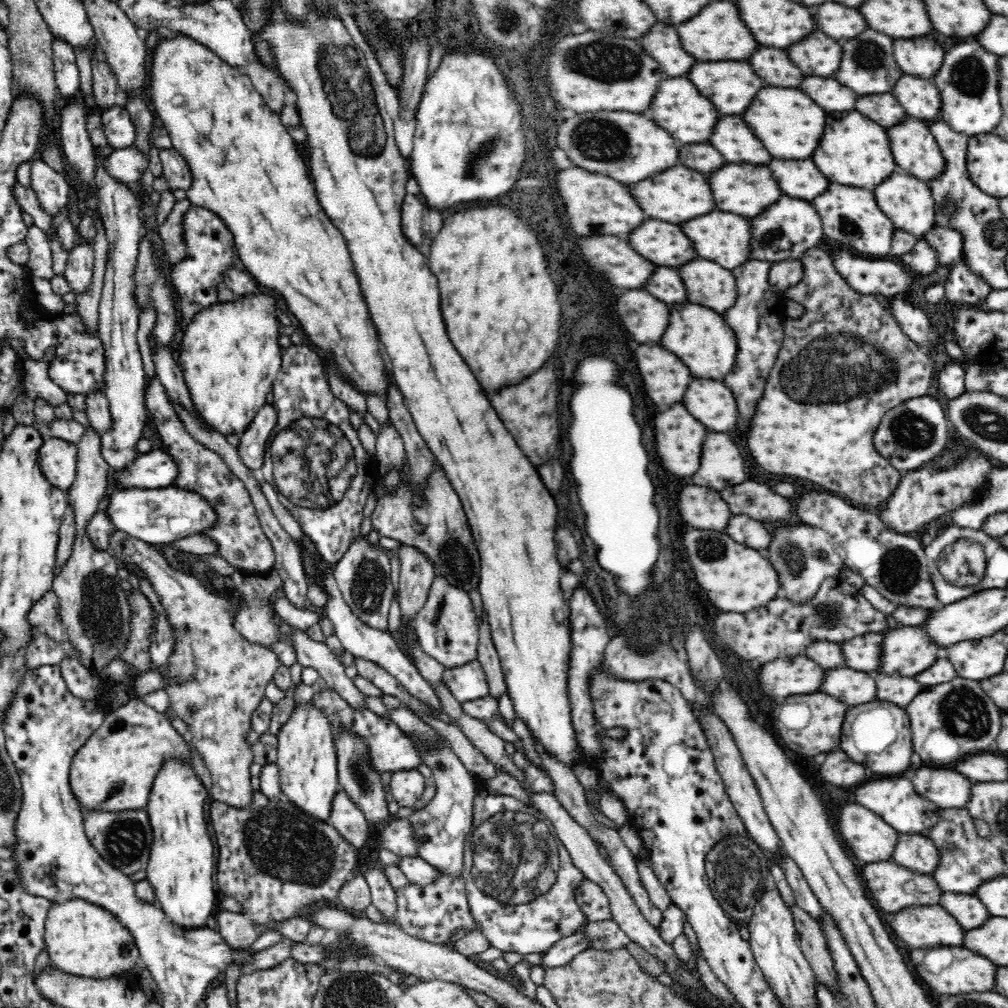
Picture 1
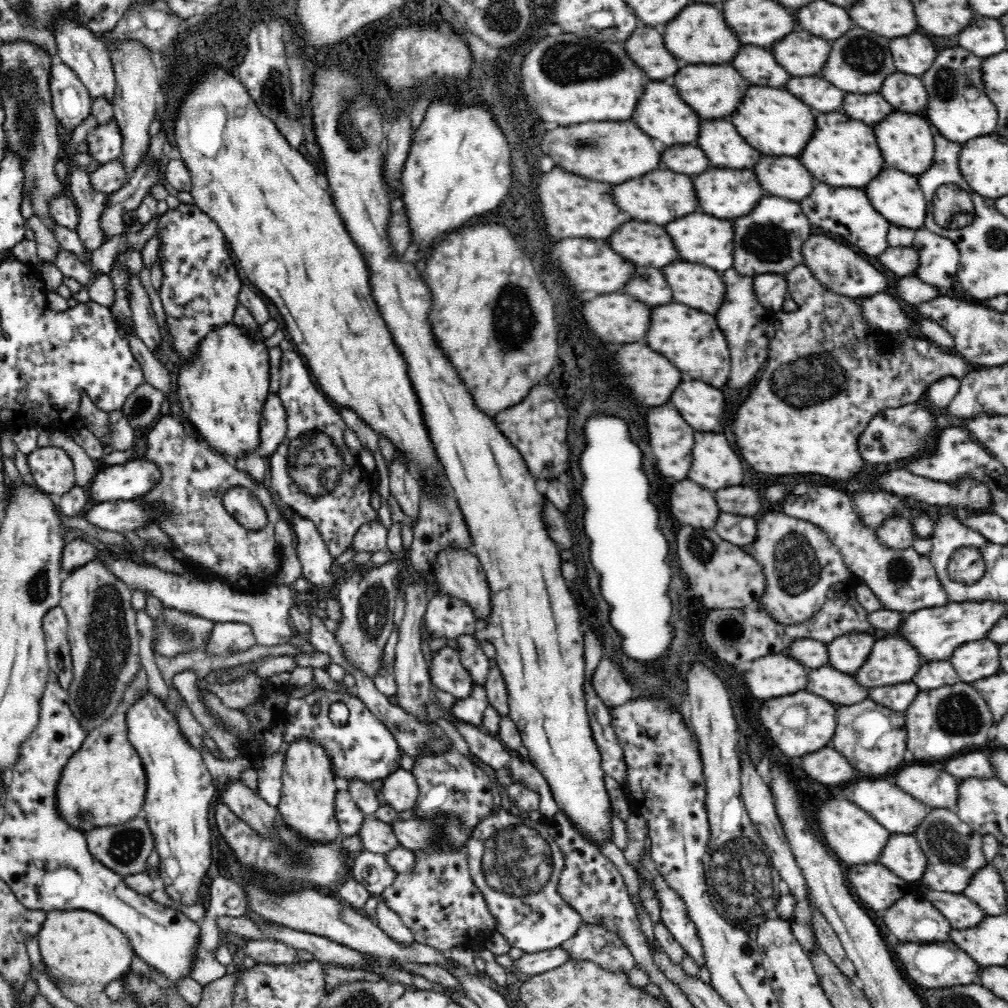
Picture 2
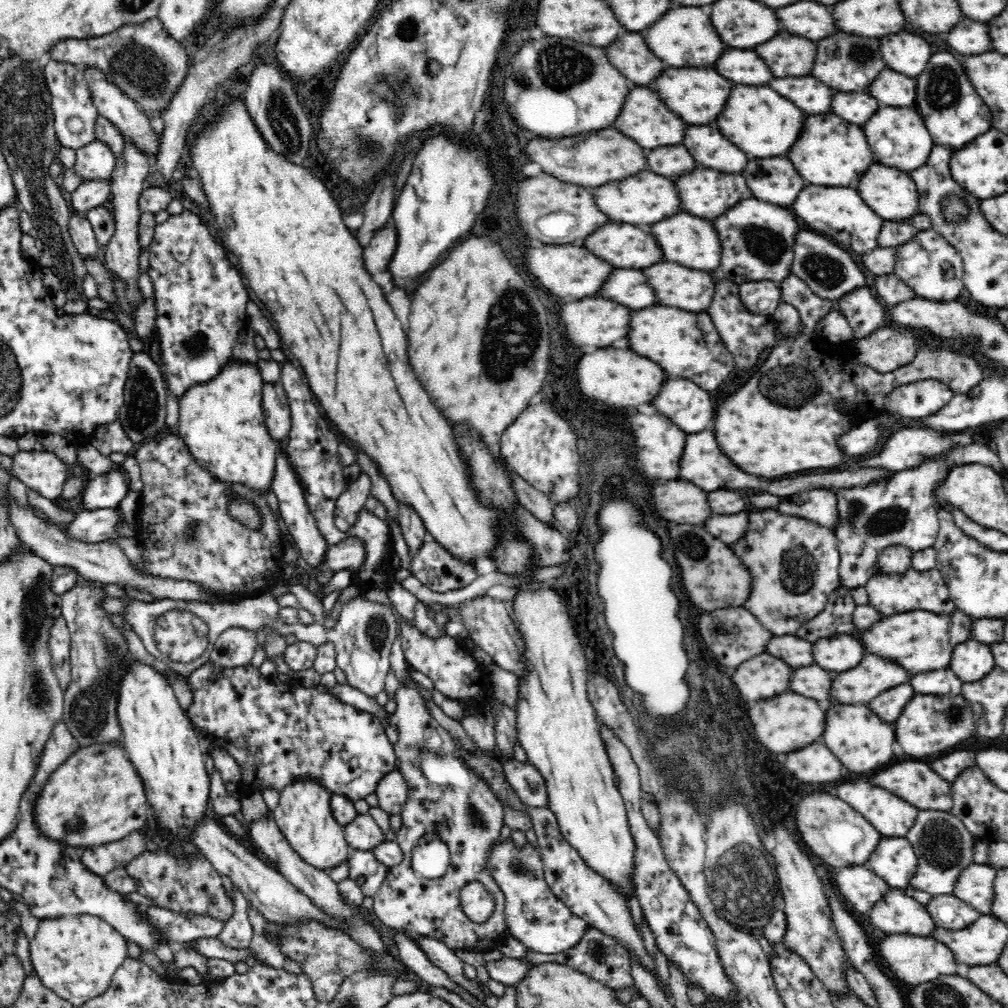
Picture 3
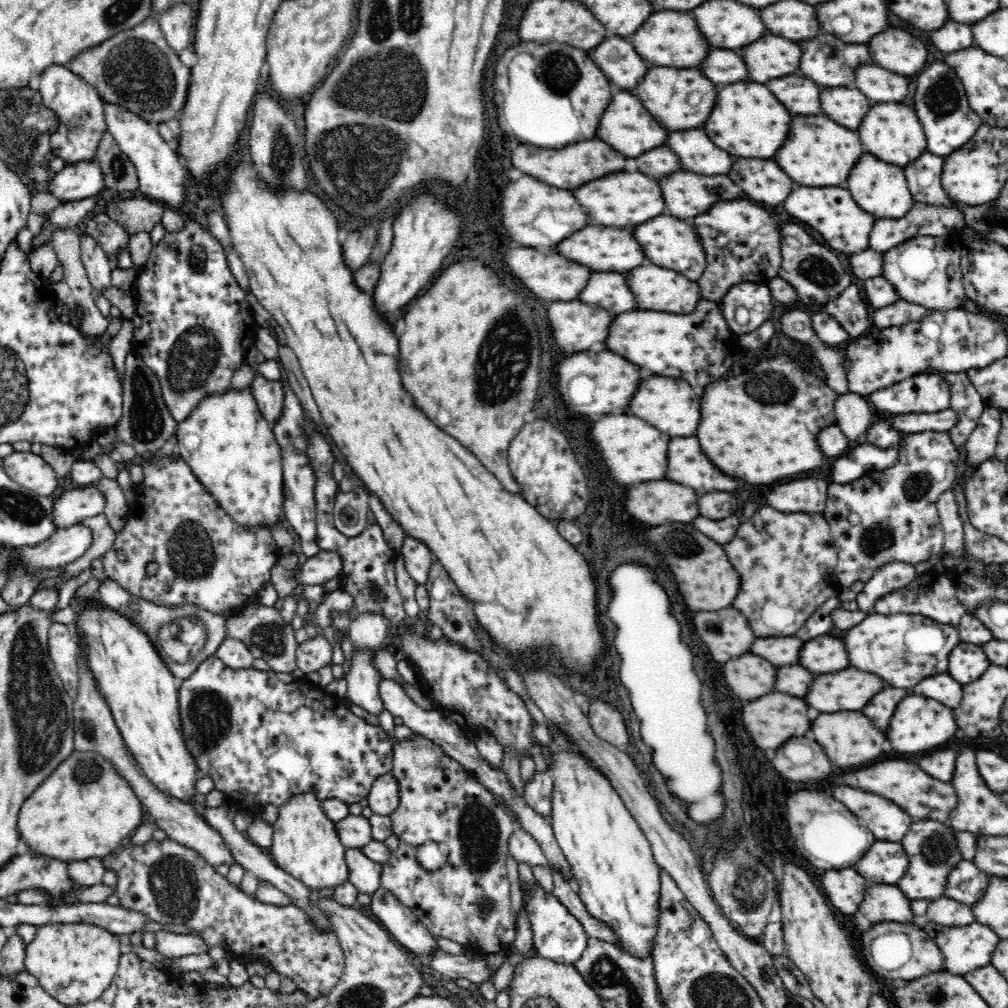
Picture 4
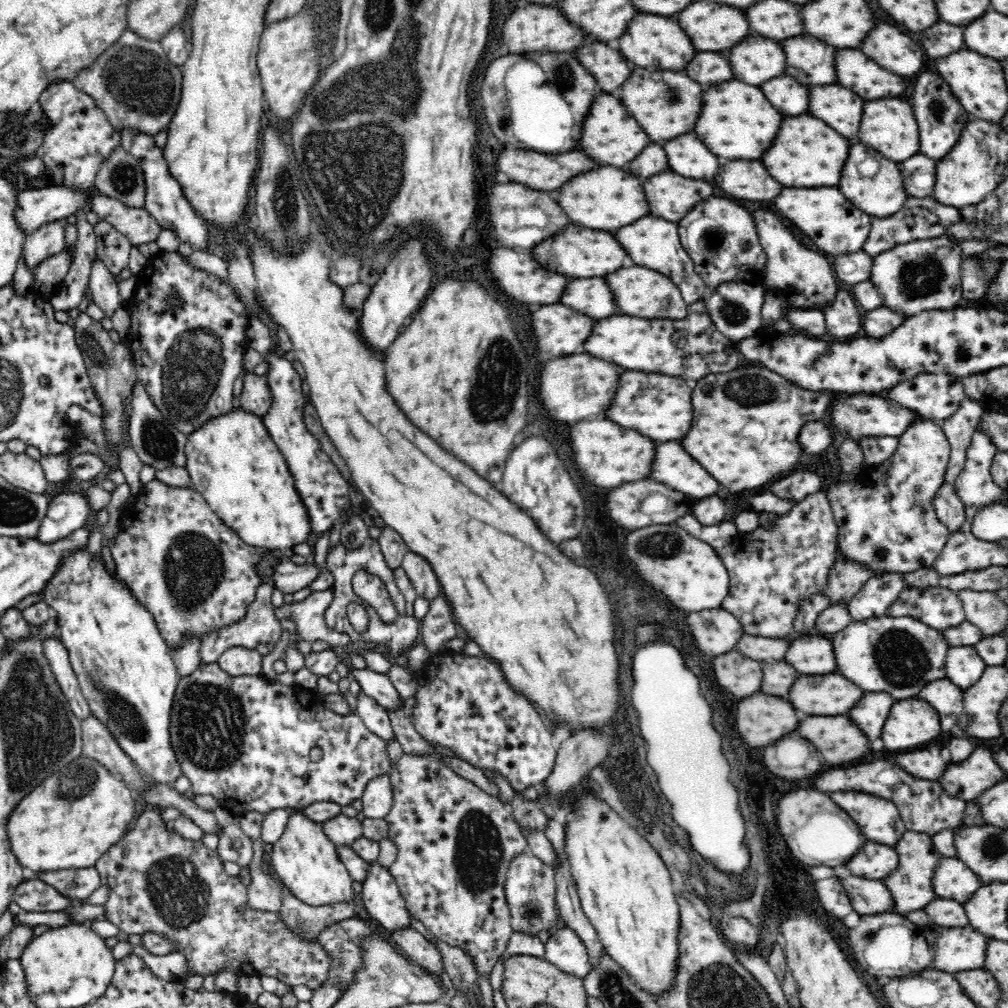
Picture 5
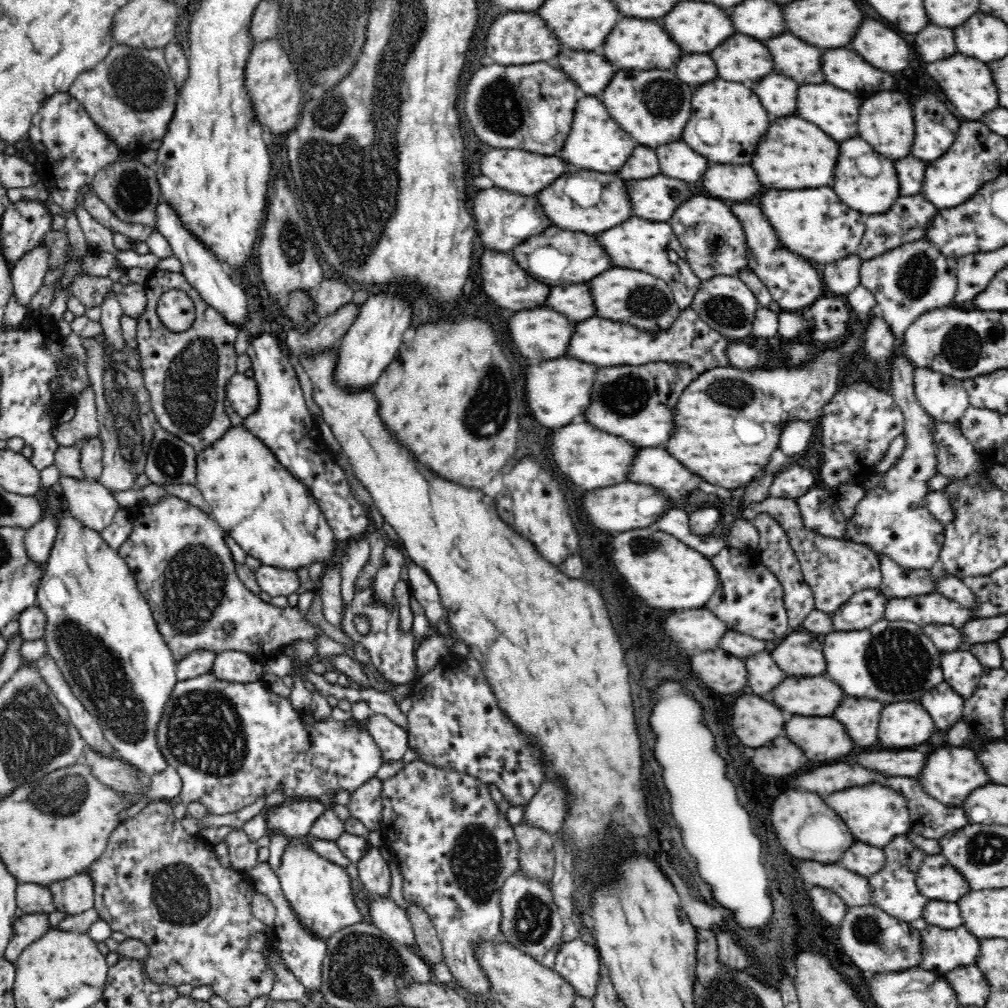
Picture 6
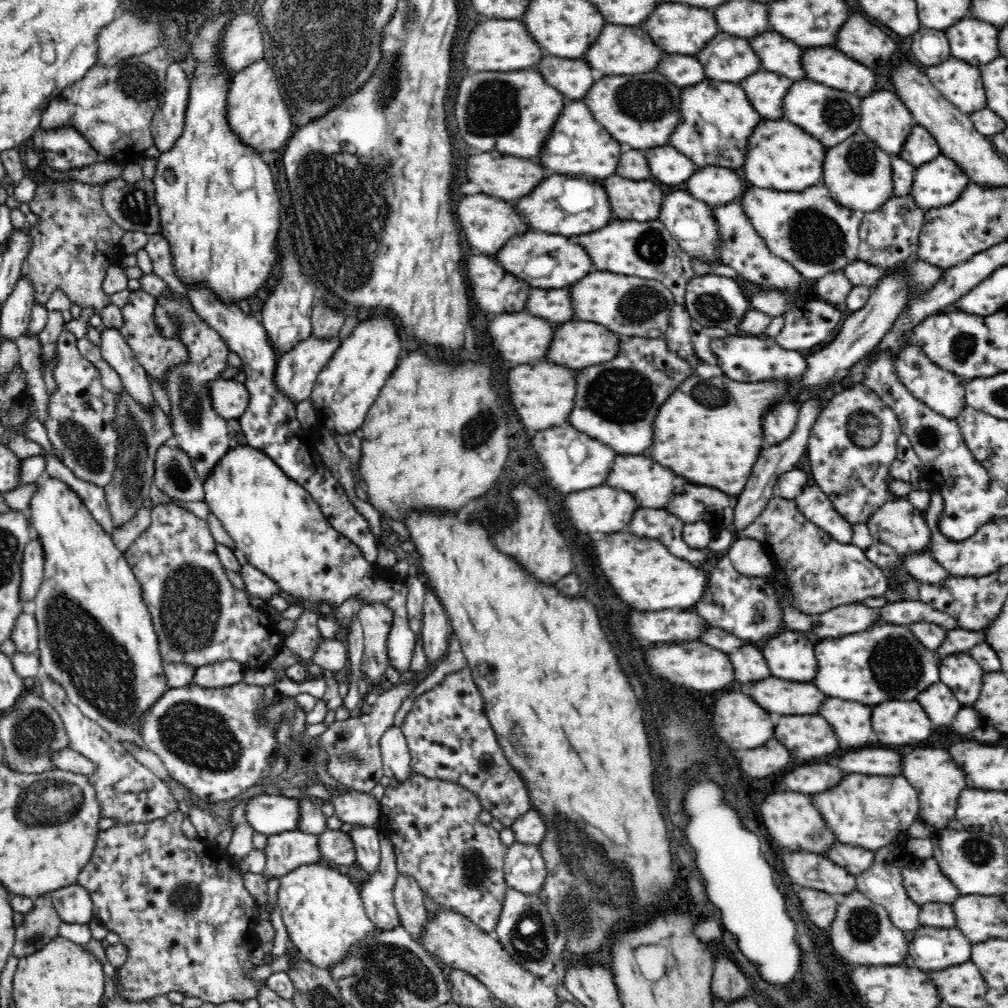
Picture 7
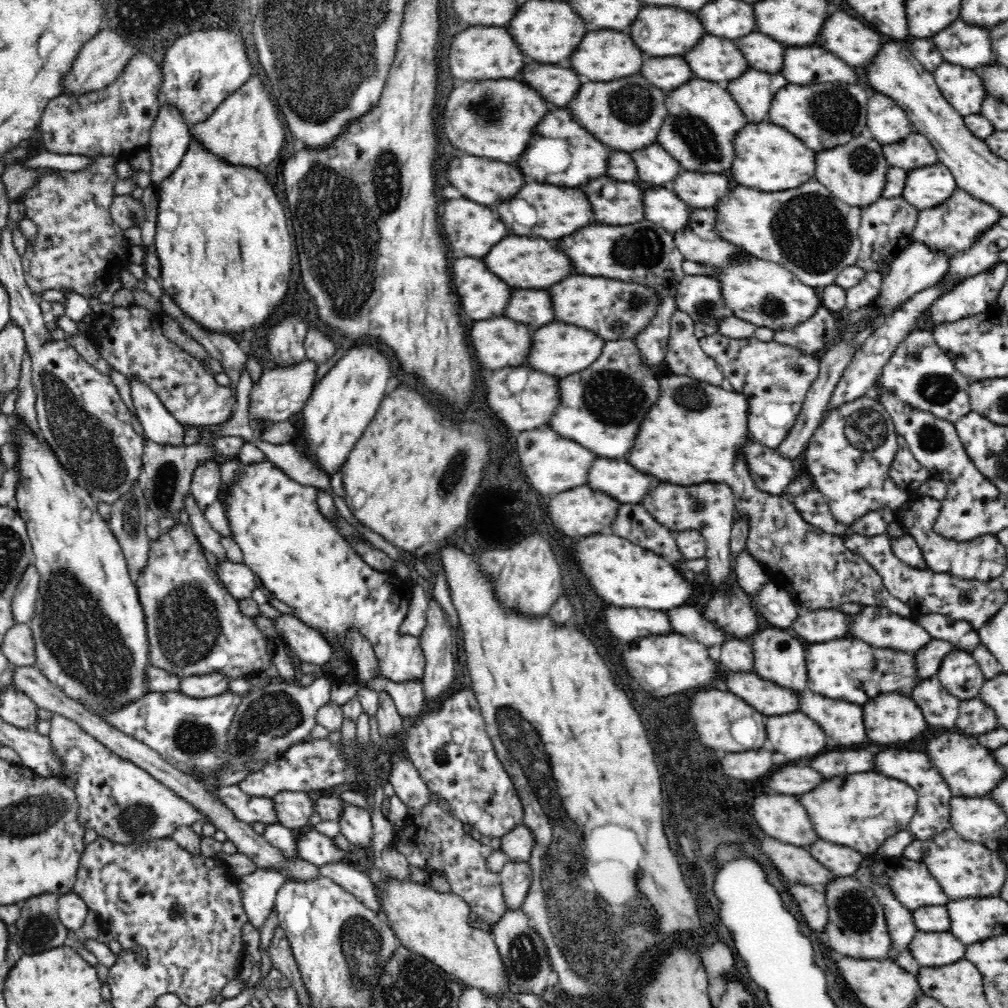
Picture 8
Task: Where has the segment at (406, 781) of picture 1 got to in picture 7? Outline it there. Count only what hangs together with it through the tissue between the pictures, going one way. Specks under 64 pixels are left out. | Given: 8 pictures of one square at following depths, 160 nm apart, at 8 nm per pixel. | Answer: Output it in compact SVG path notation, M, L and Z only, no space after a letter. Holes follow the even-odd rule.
M350 791L345 794L337 794L330 802L334 809L334 815L342 822L348 824L360 824L364 826L381 826L381 809L371 793Z

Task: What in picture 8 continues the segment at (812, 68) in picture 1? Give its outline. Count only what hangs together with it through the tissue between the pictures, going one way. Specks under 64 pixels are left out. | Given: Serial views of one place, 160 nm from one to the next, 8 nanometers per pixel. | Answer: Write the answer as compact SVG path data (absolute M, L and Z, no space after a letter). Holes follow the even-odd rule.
M710 34L702 36L700 44L696 44L692 52L684 54L684 60L688 60L690 70L696 78L712 82L734 80L748 68L744 56L738 52L732 40Z

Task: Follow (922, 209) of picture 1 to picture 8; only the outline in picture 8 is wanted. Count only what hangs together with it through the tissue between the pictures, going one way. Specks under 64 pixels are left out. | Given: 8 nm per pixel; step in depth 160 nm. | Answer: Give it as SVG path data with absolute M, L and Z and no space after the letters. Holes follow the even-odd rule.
M860 135L848 141L848 144L818 154L818 170L816 178L822 184L828 184L826 188L846 204L850 206L864 207L876 202L882 197L882 188L886 182L888 166L881 153L881 145L877 140L869 140Z

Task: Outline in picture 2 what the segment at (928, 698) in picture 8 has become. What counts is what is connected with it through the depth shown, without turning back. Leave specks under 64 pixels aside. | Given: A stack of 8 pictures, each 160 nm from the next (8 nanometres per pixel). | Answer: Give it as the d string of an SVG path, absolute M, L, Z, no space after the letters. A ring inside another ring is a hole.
M946 660L923 662L911 681L918 685L920 691L934 690L944 685L961 682L952 663L946 662Z

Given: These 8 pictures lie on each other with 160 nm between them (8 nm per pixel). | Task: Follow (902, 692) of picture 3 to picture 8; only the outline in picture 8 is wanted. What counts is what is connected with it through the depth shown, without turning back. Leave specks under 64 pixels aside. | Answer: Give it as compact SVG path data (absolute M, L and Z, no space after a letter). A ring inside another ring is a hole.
M808 690L800 694L799 710L812 716L812 720L824 728L826 736L836 746L856 746L868 740L862 720L862 706L842 700L828 700Z

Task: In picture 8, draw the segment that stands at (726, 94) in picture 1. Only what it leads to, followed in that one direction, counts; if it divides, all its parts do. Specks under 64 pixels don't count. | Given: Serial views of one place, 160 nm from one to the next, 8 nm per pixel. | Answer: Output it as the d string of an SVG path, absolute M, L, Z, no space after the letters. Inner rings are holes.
M628 76L614 82L586 82L578 90L570 112L576 116L576 122L602 144L624 152L654 144L667 116L664 92L660 92L660 88L652 88L642 76Z

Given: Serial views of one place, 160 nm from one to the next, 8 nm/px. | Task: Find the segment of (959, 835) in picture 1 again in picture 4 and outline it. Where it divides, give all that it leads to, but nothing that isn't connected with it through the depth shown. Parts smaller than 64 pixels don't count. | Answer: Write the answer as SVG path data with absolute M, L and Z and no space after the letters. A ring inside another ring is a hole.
M934 820L911 823L900 843L908 855L908 866L904 876L895 882L906 898L911 901L933 901L943 896L948 872L963 859L960 851L957 850L957 843L954 839L955 831L949 824L938 823Z

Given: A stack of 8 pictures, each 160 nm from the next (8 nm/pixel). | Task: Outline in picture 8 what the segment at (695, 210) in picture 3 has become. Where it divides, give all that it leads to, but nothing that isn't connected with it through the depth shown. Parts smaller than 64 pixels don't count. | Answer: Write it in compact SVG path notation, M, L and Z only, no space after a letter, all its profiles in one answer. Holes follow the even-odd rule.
M592 180L590 184L582 186L584 194L590 198L594 220L602 224L616 224L625 226L641 222L644 218L642 213L642 190L628 182L616 182L618 194L608 200L600 192L600 180Z

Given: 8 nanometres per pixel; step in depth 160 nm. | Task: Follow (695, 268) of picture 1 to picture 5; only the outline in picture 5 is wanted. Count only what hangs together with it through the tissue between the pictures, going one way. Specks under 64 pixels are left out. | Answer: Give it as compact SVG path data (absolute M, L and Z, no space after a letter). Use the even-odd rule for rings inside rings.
M620 268L614 274L606 276L606 282L614 294L618 314L636 316L643 319L680 320L687 315L688 305L680 294L680 289L668 277L649 268Z

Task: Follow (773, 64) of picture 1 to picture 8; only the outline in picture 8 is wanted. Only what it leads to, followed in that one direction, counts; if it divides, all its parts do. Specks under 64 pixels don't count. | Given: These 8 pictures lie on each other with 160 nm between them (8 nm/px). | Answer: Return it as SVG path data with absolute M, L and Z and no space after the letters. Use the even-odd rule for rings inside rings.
M678 56L644 58L642 76L660 90L674 90L692 78L688 64Z

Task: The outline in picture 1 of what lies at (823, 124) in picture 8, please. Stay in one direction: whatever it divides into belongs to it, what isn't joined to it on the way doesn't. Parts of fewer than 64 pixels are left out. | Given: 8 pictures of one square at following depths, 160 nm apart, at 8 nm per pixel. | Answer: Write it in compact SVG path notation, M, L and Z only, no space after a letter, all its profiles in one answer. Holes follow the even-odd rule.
M876 94L860 98L856 102L856 108L870 120L878 122L880 126L894 126L906 120L902 106L894 100L892 94Z

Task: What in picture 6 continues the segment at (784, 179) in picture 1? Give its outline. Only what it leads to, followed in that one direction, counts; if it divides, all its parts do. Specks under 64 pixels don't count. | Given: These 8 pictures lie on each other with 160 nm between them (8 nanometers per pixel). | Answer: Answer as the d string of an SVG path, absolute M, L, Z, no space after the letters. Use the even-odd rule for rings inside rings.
M716 164L710 166L702 178L702 186L710 196L728 202L730 200L748 200L762 194L762 184L756 180L752 166L732 166L732 164Z

